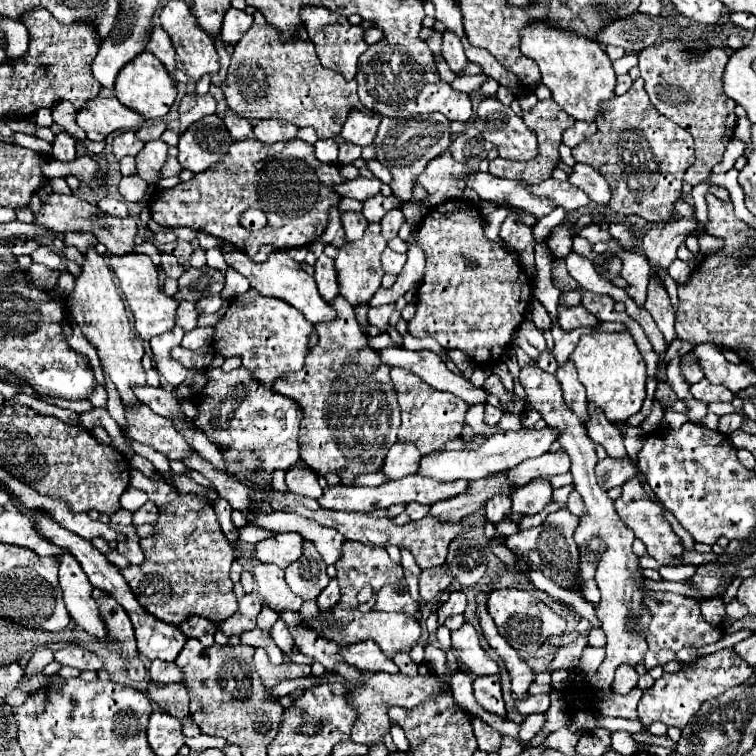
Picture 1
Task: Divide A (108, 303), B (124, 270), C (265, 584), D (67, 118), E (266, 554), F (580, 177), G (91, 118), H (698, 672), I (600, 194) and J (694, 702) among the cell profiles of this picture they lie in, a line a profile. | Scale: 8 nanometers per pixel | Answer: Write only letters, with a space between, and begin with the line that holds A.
A
B
C
D
E
F I
G
H J

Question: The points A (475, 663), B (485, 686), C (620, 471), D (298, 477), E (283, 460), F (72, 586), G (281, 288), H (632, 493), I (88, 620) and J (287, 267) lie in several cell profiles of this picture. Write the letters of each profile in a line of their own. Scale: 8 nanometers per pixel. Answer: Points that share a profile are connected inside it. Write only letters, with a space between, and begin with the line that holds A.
A
B
C
D
E
F I
G J
H

